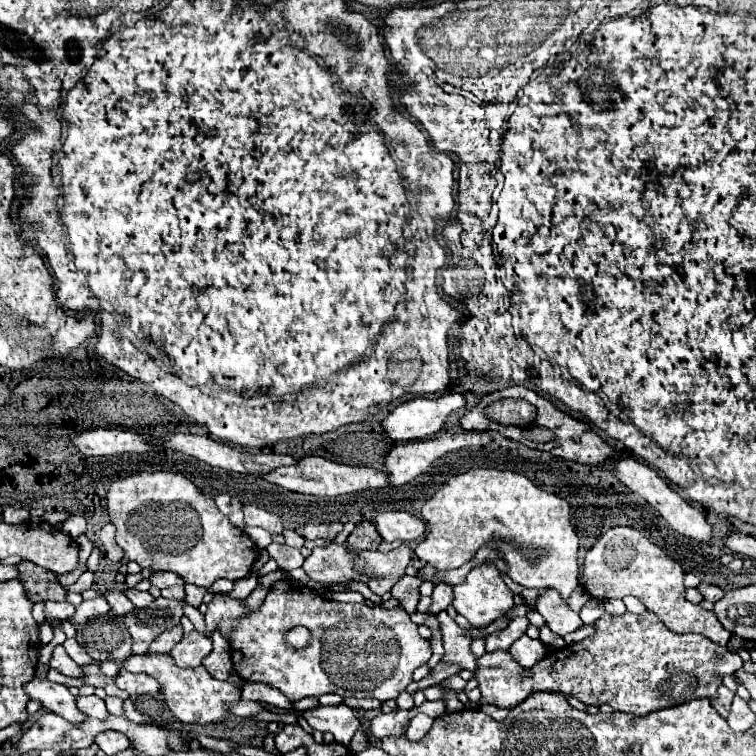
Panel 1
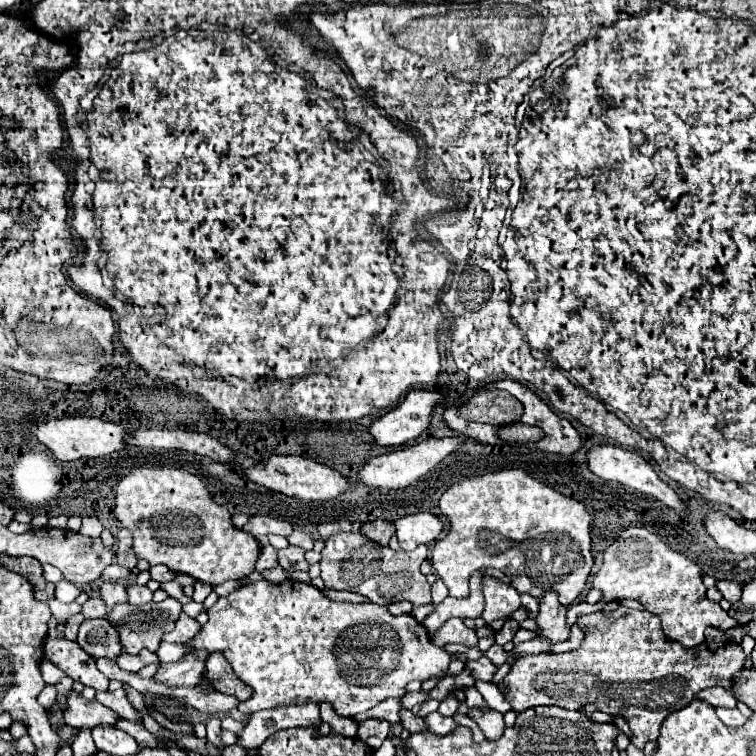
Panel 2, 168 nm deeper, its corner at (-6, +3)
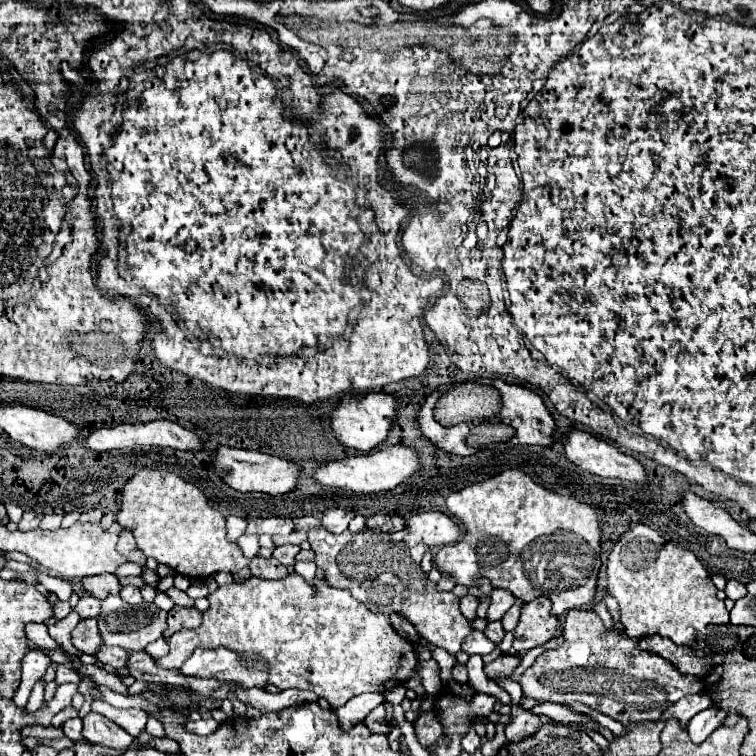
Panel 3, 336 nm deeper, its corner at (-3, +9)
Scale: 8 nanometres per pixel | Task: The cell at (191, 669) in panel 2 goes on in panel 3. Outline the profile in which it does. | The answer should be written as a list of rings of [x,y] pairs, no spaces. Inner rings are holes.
[[[197,648],[181,666],[179,670],[183,676],[197,676],[197,678],[219,678],[231,680],[241,686],[265,686],[267,684],[267,668],[263,664],[253,664],[249,668],[241,666],[237,656],[227,648]]]

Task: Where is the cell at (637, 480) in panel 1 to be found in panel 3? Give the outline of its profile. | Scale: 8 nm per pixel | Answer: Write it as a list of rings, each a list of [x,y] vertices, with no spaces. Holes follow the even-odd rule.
[[[583,430],[567,432],[565,454],[573,464],[601,478],[647,482],[647,472],[637,458],[617,450],[613,444],[589,432]]]

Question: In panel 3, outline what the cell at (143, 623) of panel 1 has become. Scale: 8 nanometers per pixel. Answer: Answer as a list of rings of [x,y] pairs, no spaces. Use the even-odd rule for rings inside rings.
[[[107,596],[101,602],[101,614],[99,614],[99,632],[103,634],[103,644],[107,646],[121,646],[125,650],[137,652],[145,650],[149,642],[155,642],[157,638],[163,636],[167,628],[167,612],[159,610],[155,604],[141,604],[141,606],[131,606],[121,600],[121,596]]]

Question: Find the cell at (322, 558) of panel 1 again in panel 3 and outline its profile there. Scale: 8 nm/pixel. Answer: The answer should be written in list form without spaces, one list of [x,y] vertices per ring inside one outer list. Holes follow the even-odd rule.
[[[325,528],[309,532],[315,564],[323,568],[327,584],[333,588],[349,590],[359,602],[375,612],[399,612],[413,622],[417,632],[433,646],[445,648],[451,656],[461,650],[461,642],[473,632],[471,622],[459,610],[459,598],[453,592],[437,592],[421,570],[421,558],[427,550],[425,544],[407,548],[403,542],[393,542],[389,534],[363,528],[361,532],[331,534]]]

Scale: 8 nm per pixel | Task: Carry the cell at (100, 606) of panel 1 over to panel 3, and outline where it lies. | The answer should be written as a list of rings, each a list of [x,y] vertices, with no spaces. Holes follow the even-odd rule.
[[[81,596],[77,606],[75,606],[75,612],[81,616],[81,618],[97,618],[99,616],[99,608],[101,608],[101,602],[95,598],[95,596]]]

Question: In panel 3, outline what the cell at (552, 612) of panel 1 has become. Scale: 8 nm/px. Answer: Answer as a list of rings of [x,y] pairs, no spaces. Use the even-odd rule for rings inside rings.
[[[539,596],[521,608],[521,620],[515,628],[513,648],[517,652],[527,652],[539,644],[555,638],[559,628],[559,620],[551,614],[551,600],[547,596]]]

